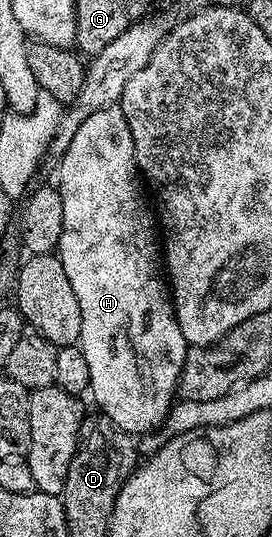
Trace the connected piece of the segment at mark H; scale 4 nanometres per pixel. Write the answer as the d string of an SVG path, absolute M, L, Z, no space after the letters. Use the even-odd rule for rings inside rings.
M119 104L99 108L99 112L87 116L87 120L83 120L79 132L75 132L74 138L71 139L71 145L67 147L67 152L61 157L56 170L55 185L63 200L63 228L59 232L59 244L55 253L58 260L63 264L63 272L67 272L67 280L71 280L71 288L75 288L75 300L79 300L79 312L83 316L79 345L83 356L87 356L88 393L93 394L94 400L97 401L96 409L108 416L120 430L126 430L134 436L150 433L164 422L173 406L175 395L178 393L177 381L181 379L181 369L185 363L187 343L177 323L171 291L163 277L163 258L159 253L159 226L155 221L154 211L153 214L149 211L149 206L145 203L140 188L133 186L136 182L139 182L139 171L135 160L135 140L131 140L131 128L127 128L127 116L123 116L123 108ZM81 182L126 182L129 186L117 186L114 190L107 191L106 194L100 194L97 190L85 190L81 194Z

